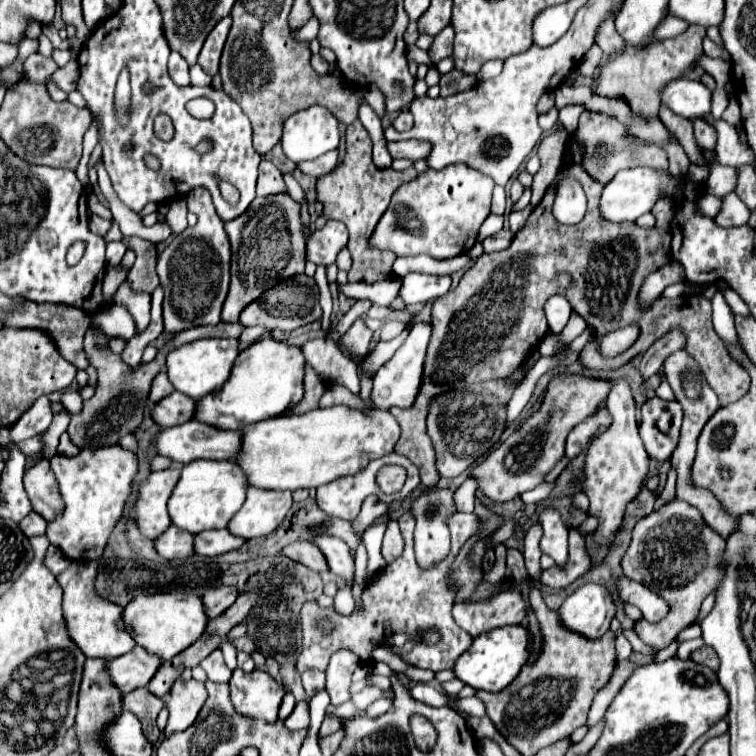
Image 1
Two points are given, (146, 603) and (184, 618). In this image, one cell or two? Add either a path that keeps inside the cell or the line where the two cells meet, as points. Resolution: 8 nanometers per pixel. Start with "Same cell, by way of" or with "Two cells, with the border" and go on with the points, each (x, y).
Same cell, by way of (165, 615)

